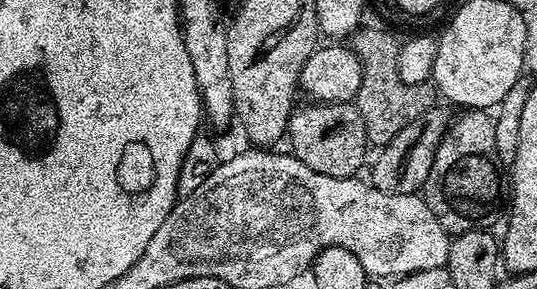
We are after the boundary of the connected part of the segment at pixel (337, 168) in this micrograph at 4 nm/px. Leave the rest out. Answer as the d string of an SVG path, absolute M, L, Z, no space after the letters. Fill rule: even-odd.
M312 101L311 106L303 106L292 109L291 118L287 122L286 137L291 138L290 153L301 159L309 168L321 172L324 176L339 178L354 178L360 173L358 171L368 161L367 150L369 143L366 136L366 126L362 122L358 108L351 102L317 102Z

